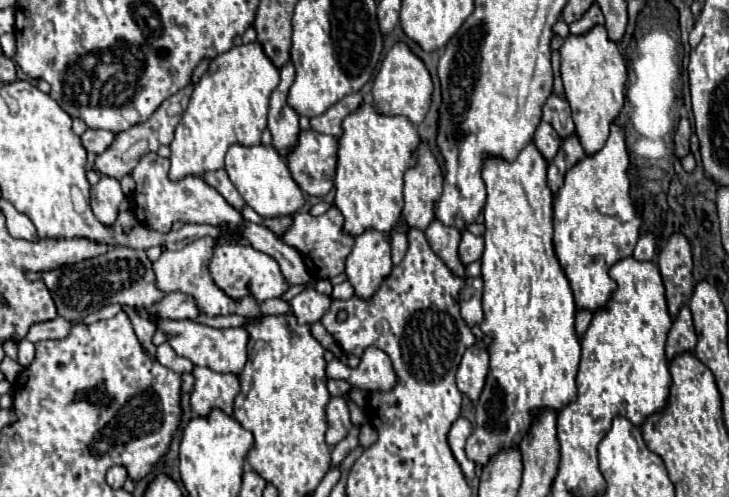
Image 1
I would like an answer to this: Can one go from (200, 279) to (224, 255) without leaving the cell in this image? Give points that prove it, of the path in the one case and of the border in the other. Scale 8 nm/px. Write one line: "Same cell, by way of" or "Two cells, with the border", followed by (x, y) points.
Two cells, with the border (216, 245), (211, 262), (209, 263), (209, 271), (215, 285), (225, 295), (228, 295), (228, 298), (239, 300), (251, 296), (260, 304)

